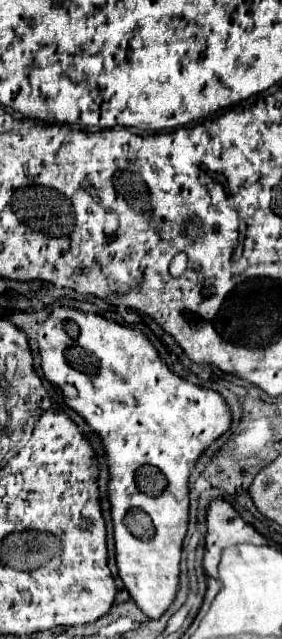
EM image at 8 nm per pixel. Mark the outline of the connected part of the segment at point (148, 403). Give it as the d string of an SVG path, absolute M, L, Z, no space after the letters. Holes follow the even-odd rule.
M55 306L47 322L37 326L37 334L41 366L47 380L51 380L59 388L63 388L65 384L73 384L77 388L77 396L69 398L67 404L85 418L85 422L101 436L105 444L111 474L109 500L113 512L119 576L129 588L133 602L149 618L159 618L173 604L179 590L181 546L189 524L191 470L195 468L203 452L229 430L233 420L231 408L219 392L203 388L197 382L189 382L187 378L173 372L141 330L125 328L99 314L85 314L73 308ZM133 508L139 508L151 516L157 528L153 540L139 540L127 530L123 520Z

